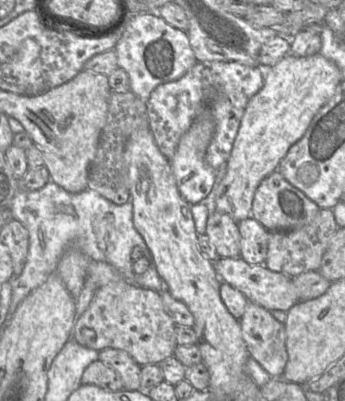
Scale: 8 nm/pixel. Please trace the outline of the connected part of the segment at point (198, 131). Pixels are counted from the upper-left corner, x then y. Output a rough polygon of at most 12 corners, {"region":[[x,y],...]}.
{"region":[[201,112],[169,160],[190,205],[207,199],[216,171],[205,160],[214,122]]}

